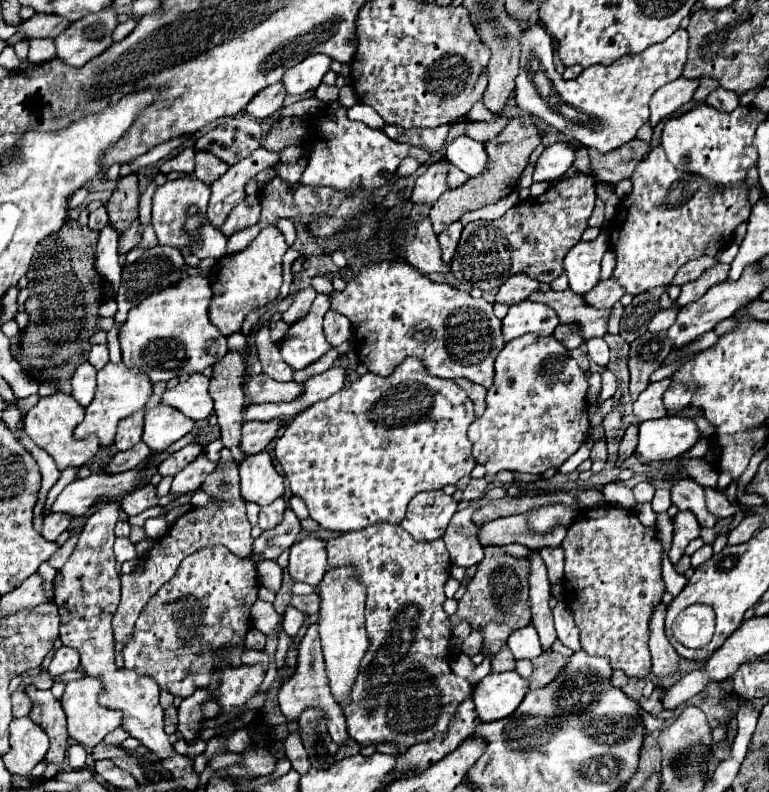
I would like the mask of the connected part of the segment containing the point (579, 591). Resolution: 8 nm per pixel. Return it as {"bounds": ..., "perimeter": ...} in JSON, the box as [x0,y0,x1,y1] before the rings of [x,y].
{"bounds":[562,504,666,678],"perimeter":[[[606,504],[594,510],[580,510],[566,532],[562,548],[566,554],[564,590],[568,596],[568,606],[574,614],[574,622],[580,630],[582,650],[592,656],[606,656],[612,668],[624,670],[632,678],[646,678],[650,674],[648,620],[654,606],[666,592],[660,568],[662,546],[656,542],[656,528],[642,526],[634,512]]]}

